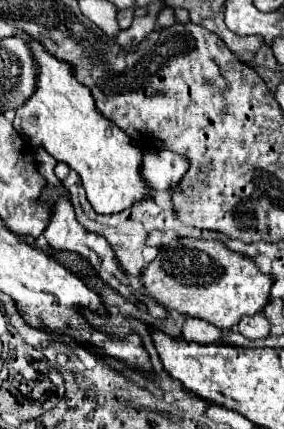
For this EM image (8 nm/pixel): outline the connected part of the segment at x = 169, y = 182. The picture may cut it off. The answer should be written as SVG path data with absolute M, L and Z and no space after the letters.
M142 150L144 158L142 158L142 166L140 166L140 174L144 178L144 182L148 182L150 190L170 190L178 184L178 180L182 178L182 174L188 170L188 160L170 152L170 150Z

